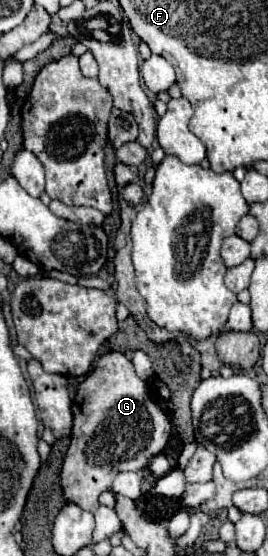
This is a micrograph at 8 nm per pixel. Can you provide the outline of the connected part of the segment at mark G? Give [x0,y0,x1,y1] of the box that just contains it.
[60,353,170,511]

